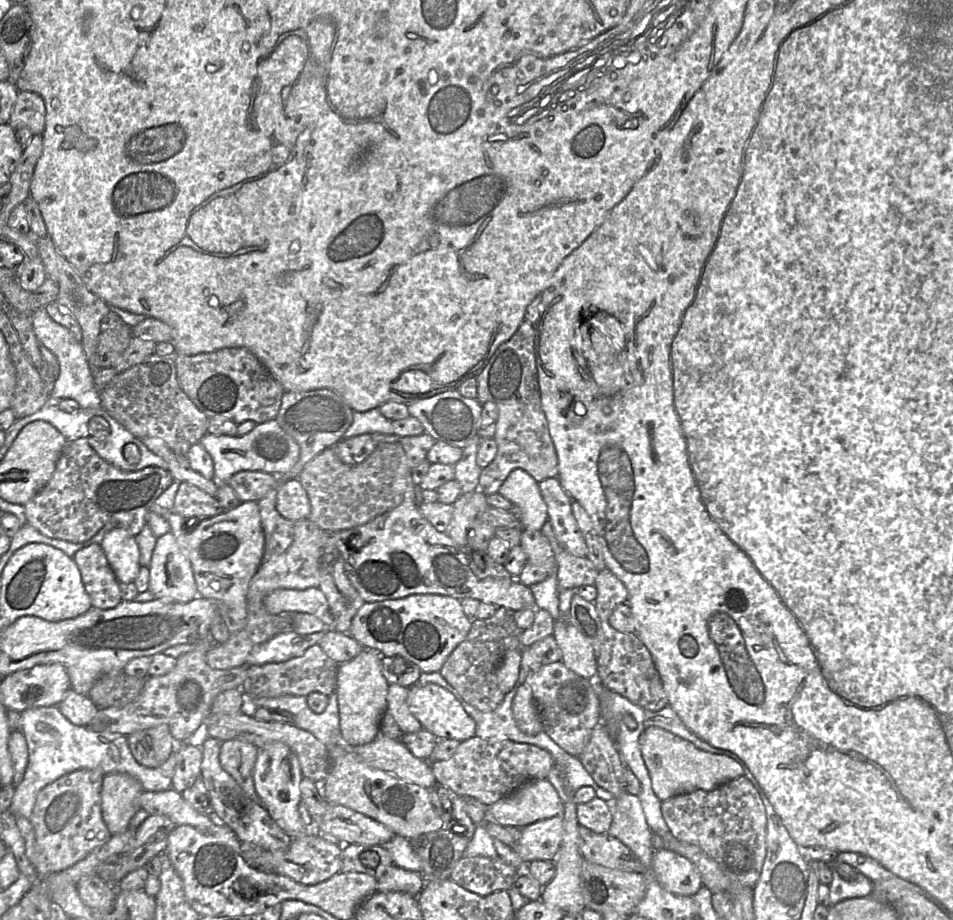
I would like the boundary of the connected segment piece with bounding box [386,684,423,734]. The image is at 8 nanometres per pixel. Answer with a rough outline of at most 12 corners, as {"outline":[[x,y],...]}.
{"outline":[[389,684],[386,711],[403,733],[423,729],[408,706],[409,688]]}

